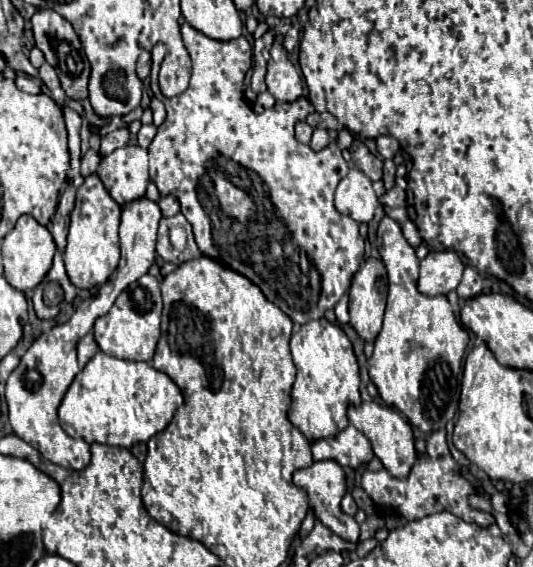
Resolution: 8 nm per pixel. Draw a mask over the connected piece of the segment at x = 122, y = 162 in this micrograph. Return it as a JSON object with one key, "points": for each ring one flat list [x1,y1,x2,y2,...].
{"points":[[124,146,108,156,100,158,98,176,108,194,126,206,134,200,144,198,148,176,148,152,140,146]]}

